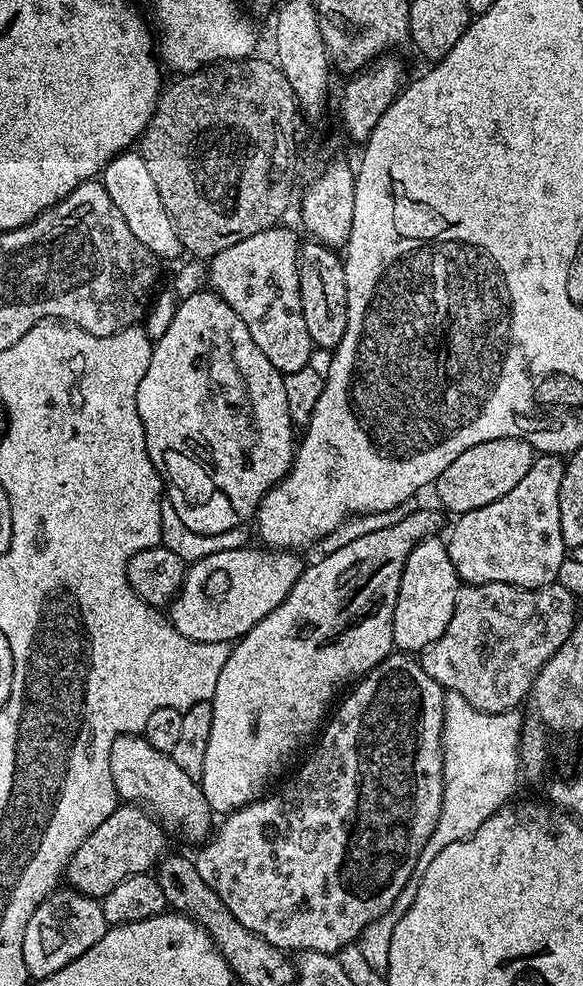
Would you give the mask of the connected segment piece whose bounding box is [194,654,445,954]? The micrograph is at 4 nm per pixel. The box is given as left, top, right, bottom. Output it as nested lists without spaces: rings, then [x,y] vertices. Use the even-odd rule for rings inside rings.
[[[390,654],[381,664],[371,668],[359,683],[339,701],[340,709],[337,712],[335,709],[331,713],[330,719],[319,733],[319,736],[321,735],[320,745],[313,750],[312,757],[301,766],[300,773],[281,790],[280,796],[265,795],[255,800],[254,803],[248,804],[247,807],[231,813],[225,819],[228,821],[224,824],[224,833],[216,841],[213,839],[205,843],[197,851],[201,851],[194,856],[198,878],[202,878],[202,882],[206,882],[210,890],[214,890],[214,894],[218,894],[218,898],[228,907],[230,914],[238,922],[242,922],[246,930],[252,931],[256,928],[266,933],[266,936],[273,936],[276,940],[274,946],[276,948],[279,944],[299,943],[301,949],[304,950],[308,944],[312,944],[313,953],[336,954],[345,944],[355,941],[369,921],[392,906],[391,903],[403,890],[412,872],[414,874],[417,869],[416,859],[420,857],[421,847],[435,831],[436,820],[440,817],[440,803],[444,798],[442,779],[444,694],[445,689],[441,688],[438,682],[434,682],[434,678],[430,678],[430,674],[426,674],[426,670],[422,670],[422,666],[411,655]],[[247,836],[268,836],[268,852],[260,844],[251,844]]]

